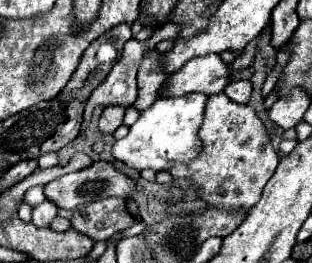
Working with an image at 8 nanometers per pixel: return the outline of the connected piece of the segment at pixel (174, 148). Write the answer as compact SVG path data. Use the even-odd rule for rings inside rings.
M192 93L182 97L158 97L152 107L140 113L138 121L130 127L130 133L116 141L112 155L118 161L142 171L146 167L154 171L166 171L172 161L190 161L200 151L198 129L204 119L208 97L204 93Z

